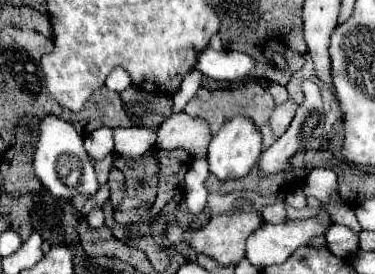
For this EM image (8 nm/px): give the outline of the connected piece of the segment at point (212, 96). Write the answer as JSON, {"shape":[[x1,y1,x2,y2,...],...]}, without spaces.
{"shape":[[248,81,248,83,244,83,242,87,238,87,238,89,216,89,216,91,200,89,200,91,196,93,196,97,194,97,192,101,188,101,188,105,186,105,184,109,186,109,186,113,190,113,190,115,204,117,204,119,208,121,208,125,210,125,212,135,214,135,214,133,220,129,220,125,224,123,224,119,236,117,236,115,250,117,250,119,254,119,254,123,256,123,258,127,262,127,262,125,270,119,274,107,276,107,276,105,274,105,274,99,272,99,270,91,268,91,266,87,262,87,258,81]]}

